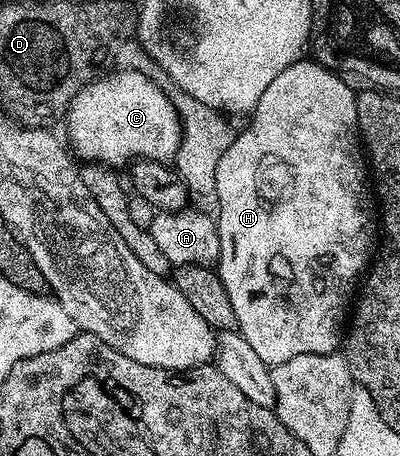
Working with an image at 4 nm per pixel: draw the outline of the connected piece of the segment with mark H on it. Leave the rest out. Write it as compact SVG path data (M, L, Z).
M302 58L287 66L287 70L283 70L283 74L279 74L275 82L267 86L267 90L263 90L263 98L259 98L248 120L249 125L234 135L231 146L227 146L227 154L219 158L219 166L215 170L215 219L221 243L221 258L215 265L215 271L221 276L231 300L237 319L236 327L247 346L251 346L251 350L255 350L255 354L259 354L259 358L263 358L263 362L270 366L287 362L287 358L295 358L299 354L327 354L338 351L342 347L343 333L346 331L351 305L355 300L353 287L356 284L358 287L363 273L370 267L369 255L373 252L375 196L371 191L370 177L367 175L367 160L359 143L357 93L347 86L347 82L338 78L332 67L325 65L324 68L313 60Z

